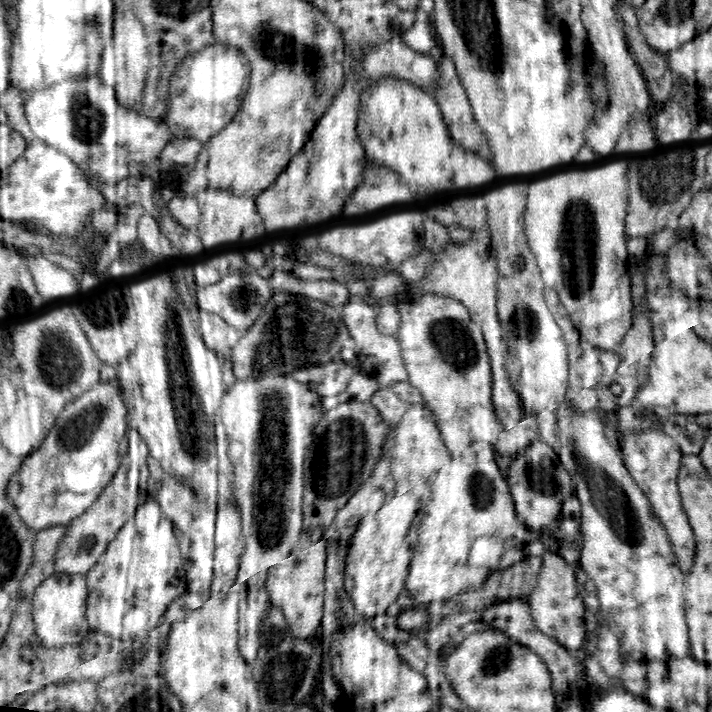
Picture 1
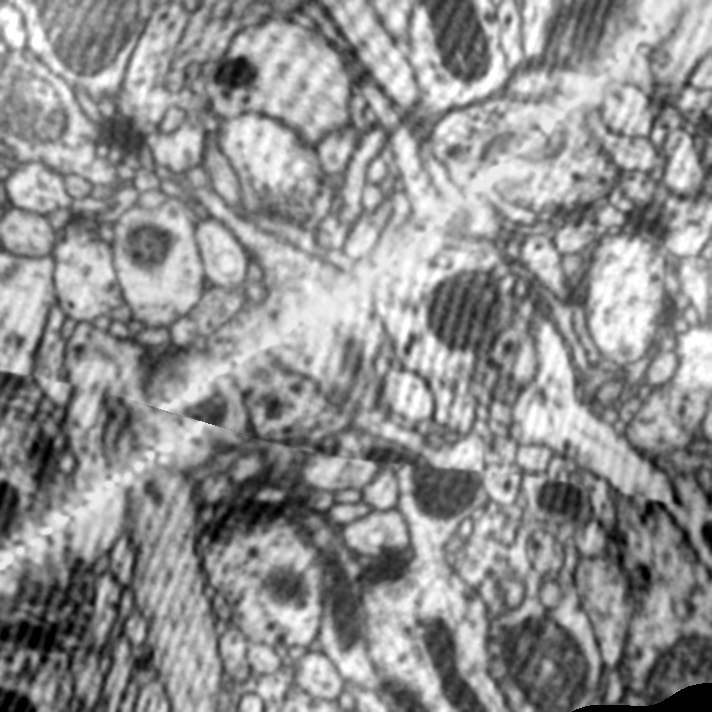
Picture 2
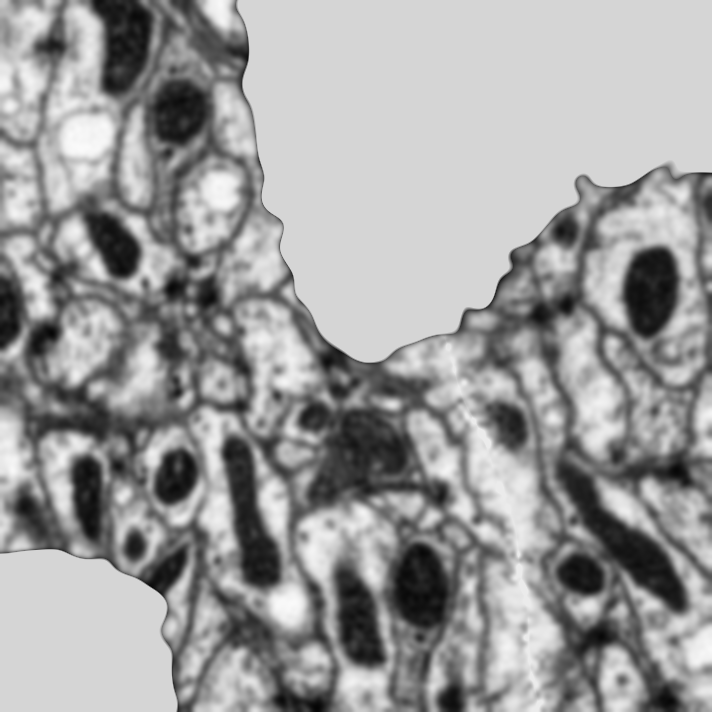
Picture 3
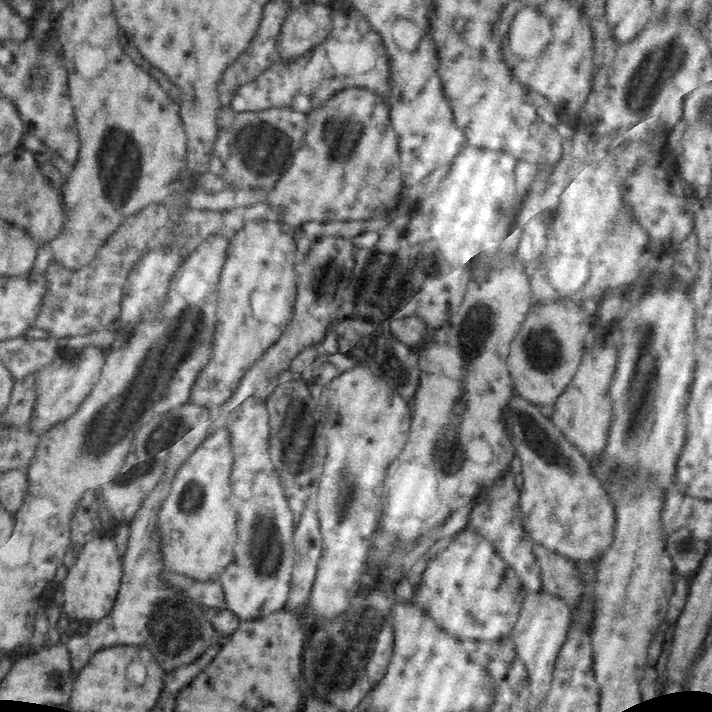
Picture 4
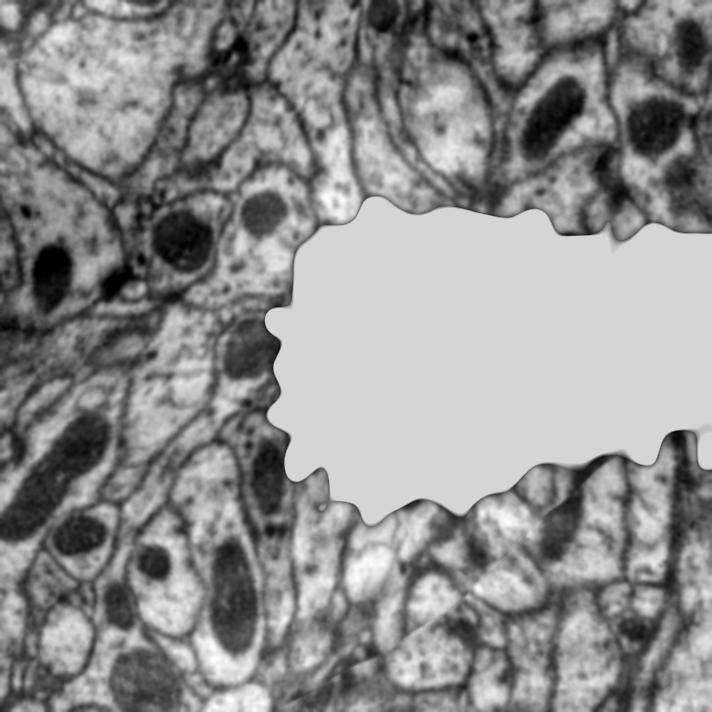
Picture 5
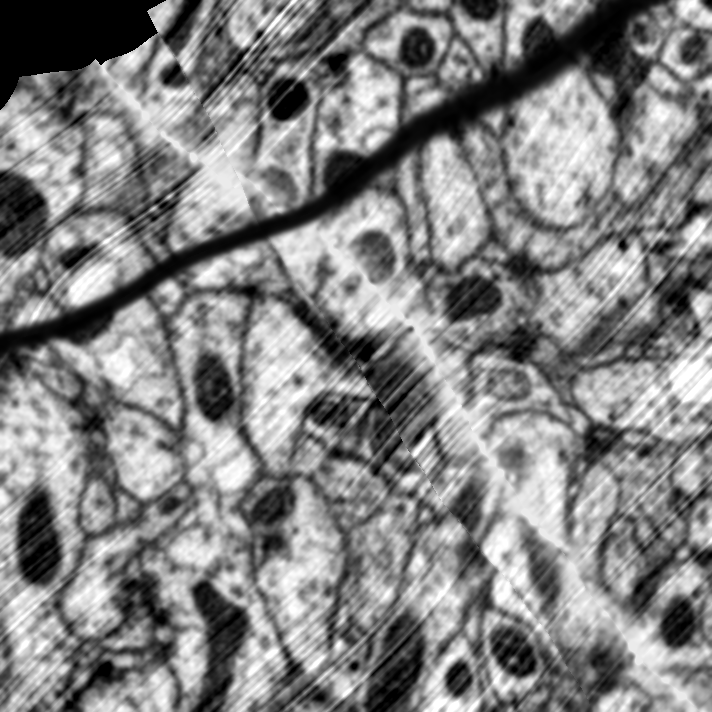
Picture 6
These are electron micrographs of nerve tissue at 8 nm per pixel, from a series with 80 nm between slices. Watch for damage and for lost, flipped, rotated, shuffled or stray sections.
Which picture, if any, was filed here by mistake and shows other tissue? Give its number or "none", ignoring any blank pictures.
2

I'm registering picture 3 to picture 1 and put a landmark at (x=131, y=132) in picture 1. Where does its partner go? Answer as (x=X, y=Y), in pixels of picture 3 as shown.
(x=161, y=257)

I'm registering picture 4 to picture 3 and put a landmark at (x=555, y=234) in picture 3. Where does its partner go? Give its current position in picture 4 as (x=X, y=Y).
(x=202, y=109)

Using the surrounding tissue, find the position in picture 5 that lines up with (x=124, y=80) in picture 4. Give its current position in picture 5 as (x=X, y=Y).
(x=50, y=183)

